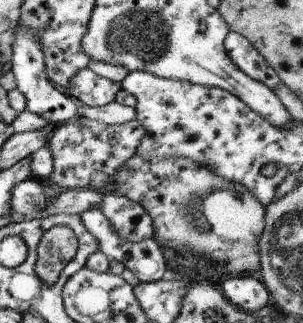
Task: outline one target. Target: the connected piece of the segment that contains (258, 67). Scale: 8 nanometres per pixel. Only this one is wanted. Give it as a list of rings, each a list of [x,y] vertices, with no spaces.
[[[229,31],[223,39],[223,46],[231,62],[243,74],[253,78],[273,90],[280,82],[280,78],[266,60],[253,48],[253,45],[240,34]]]

